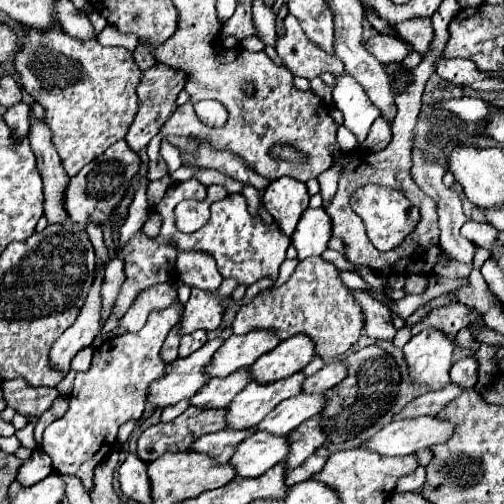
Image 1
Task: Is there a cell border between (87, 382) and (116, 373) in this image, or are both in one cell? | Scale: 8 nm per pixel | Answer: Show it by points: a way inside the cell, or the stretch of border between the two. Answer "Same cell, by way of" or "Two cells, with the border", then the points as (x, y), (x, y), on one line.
Same cell, by way of (102, 382)

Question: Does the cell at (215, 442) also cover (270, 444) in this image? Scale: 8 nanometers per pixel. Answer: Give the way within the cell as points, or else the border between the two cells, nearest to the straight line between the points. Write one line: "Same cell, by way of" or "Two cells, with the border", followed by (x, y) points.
Two cells, with the border (229, 462), (239, 443), (242, 443), (243, 439), (250, 437), (256, 432)

